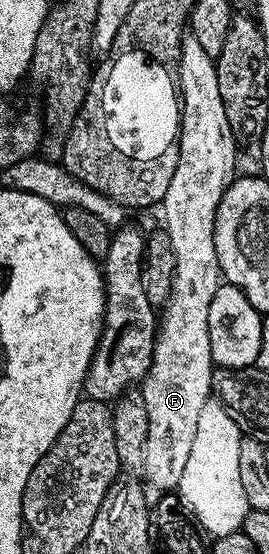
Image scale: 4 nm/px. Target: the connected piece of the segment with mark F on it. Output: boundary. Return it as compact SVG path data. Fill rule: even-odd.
M187 33L182 39L176 87L181 105L181 125L177 134L179 162L176 164L167 195L160 205L162 218L166 221L164 232L172 244L176 266L170 295L166 305L161 307L160 317L156 322L152 365L140 383L144 408L148 408L148 440L144 444L141 473L146 474L147 483L150 481L156 489L162 490L158 492L173 491L180 484L180 476L184 476L184 467L188 464L188 452L192 452L192 439L196 437L196 420L200 420L204 404L212 398L216 367L212 356L212 340L208 336L208 308L216 296L222 278L222 270L218 266L216 256L214 221L216 208L220 208L224 192L236 177L234 165L238 162L240 146L239 139L235 138L228 124L224 100L220 100L220 80L215 59L210 58L208 52L204 52L204 47L197 42L192 33Z

